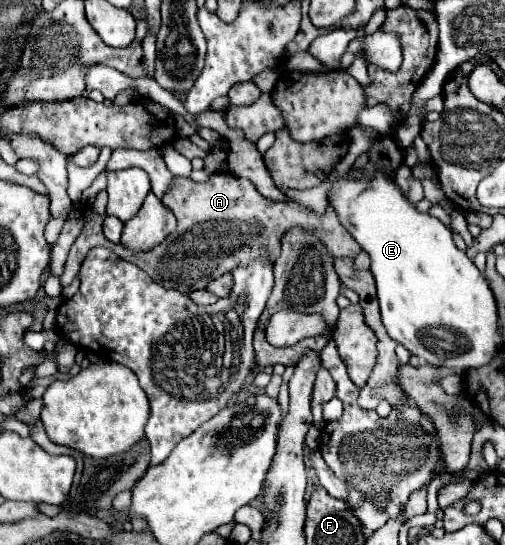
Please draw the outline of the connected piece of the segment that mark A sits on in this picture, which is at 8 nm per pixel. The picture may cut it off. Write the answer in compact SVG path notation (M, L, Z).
M230 172L212 174L206 182L192 182L190 178L174 178L172 190L162 200L164 206L174 212L178 228L158 248L144 254L134 254L122 244L112 244L110 240L106 240L102 234L104 216L84 208L82 210L84 226L70 248L66 268L60 278L62 288L66 288L78 276L82 260L96 246L110 248L122 260L128 260L138 268L142 268L160 286L184 294L202 290L208 286L208 280L216 280L222 274L232 272L236 266L250 264L256 258L266 258L266 254L270 262L276 262L276 258L280 256L280 238L288 228L294 226L300 226L312 234L318 232L320 236L326 236L322 244L328 248L328 254L332 258L354 258L360 252L360 246L342 228L336 212L332 212L330 206L326 214L320 218L312 210L300 206L294 200L290 202L266 200L250 180L238 178Z

